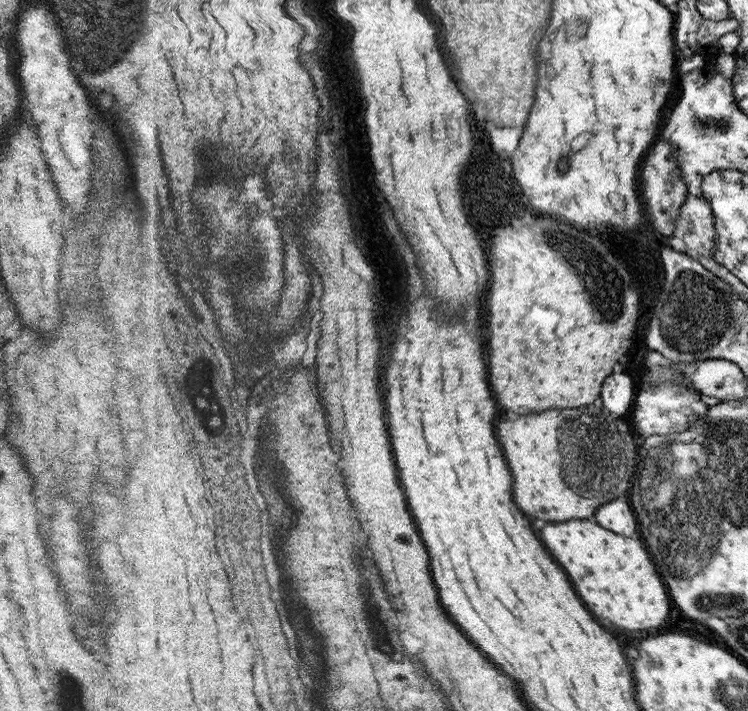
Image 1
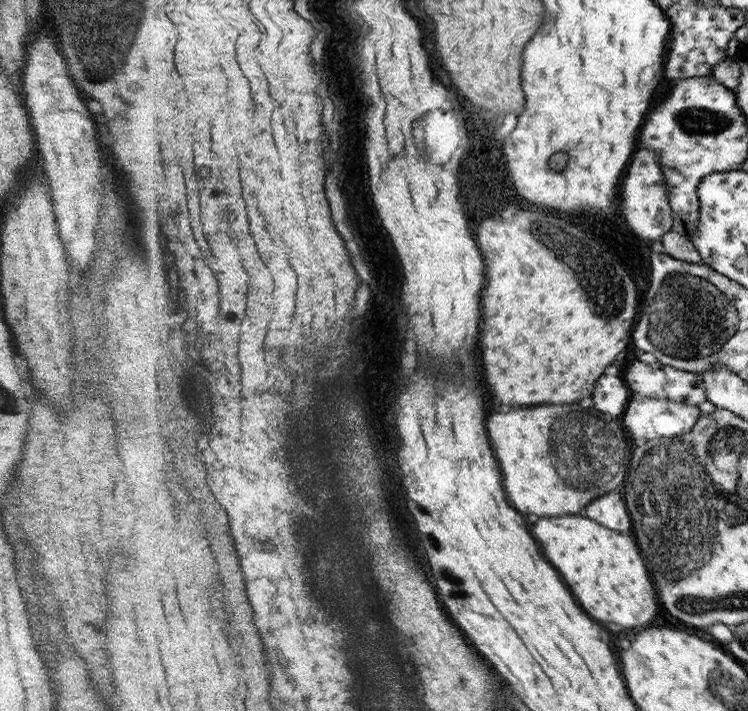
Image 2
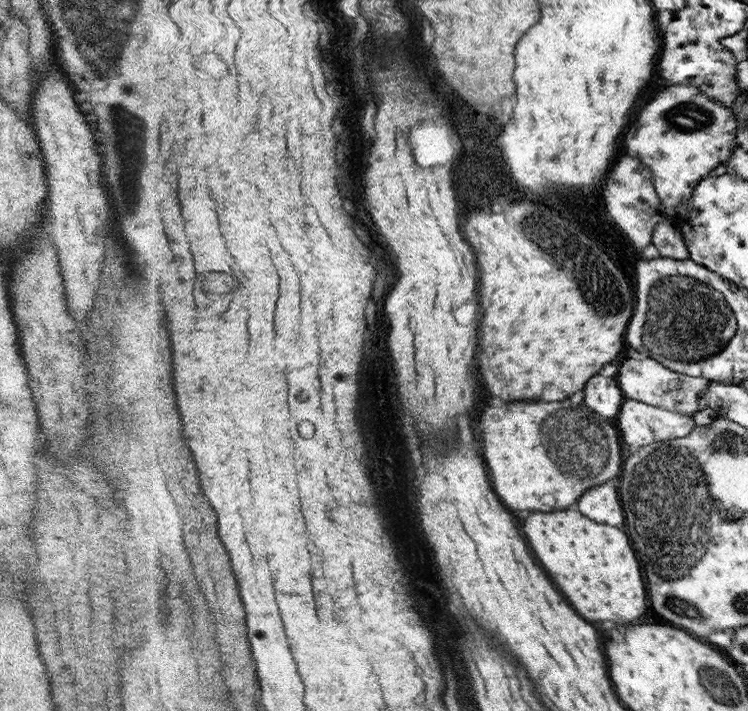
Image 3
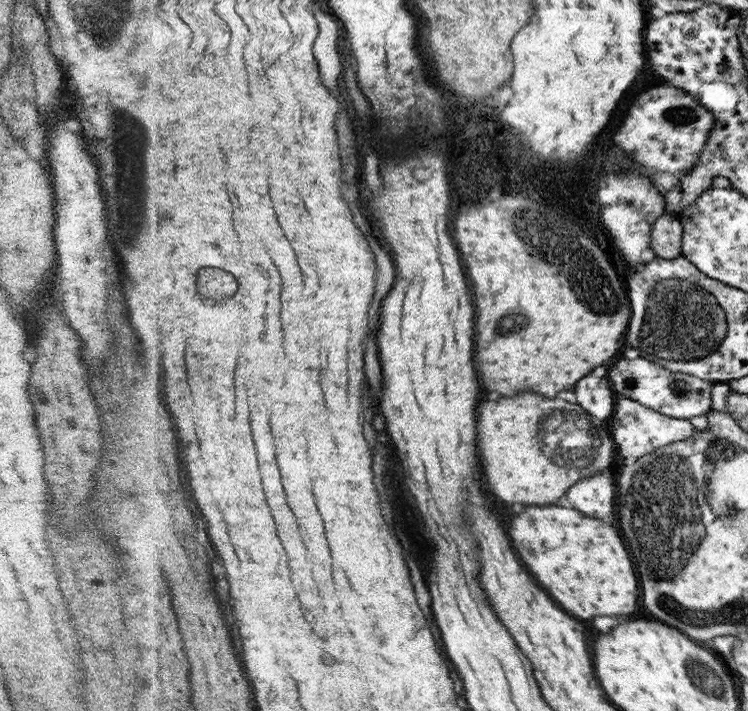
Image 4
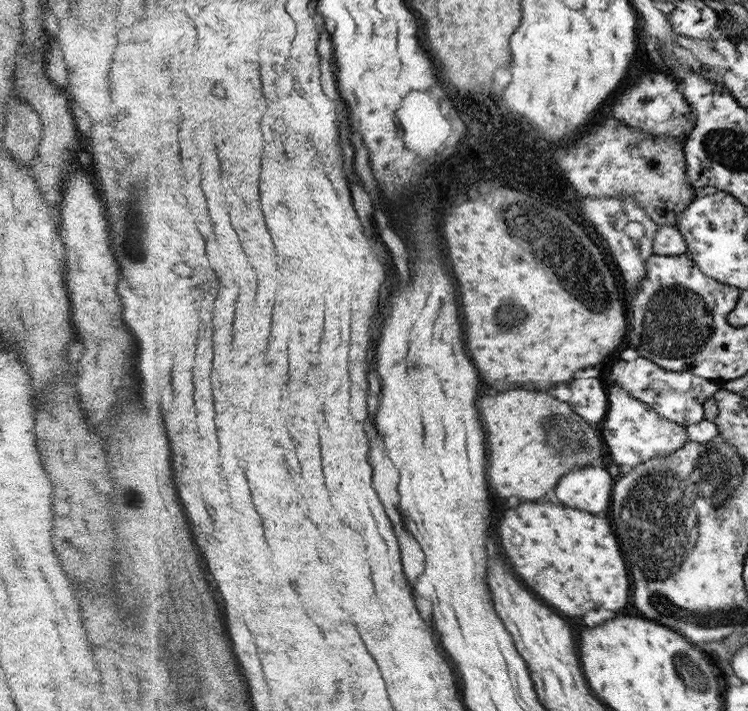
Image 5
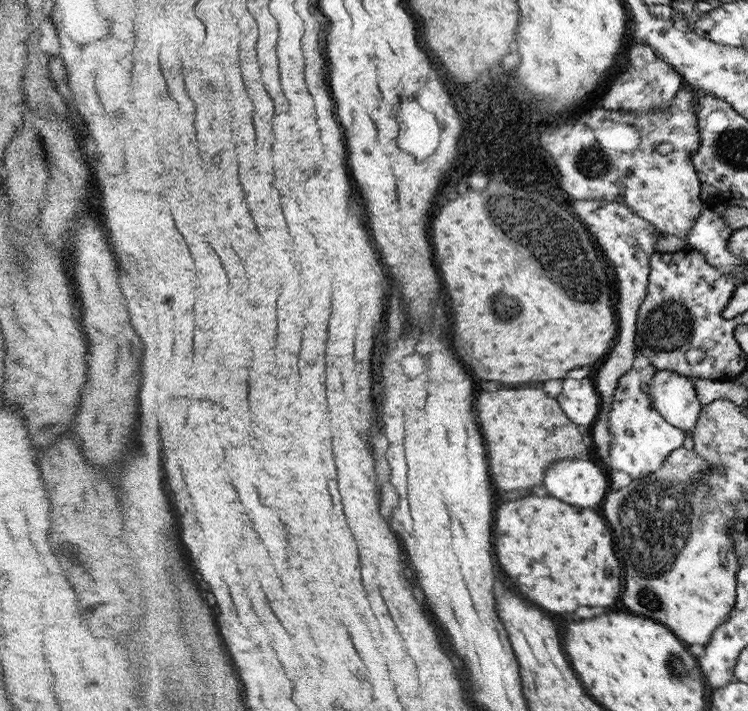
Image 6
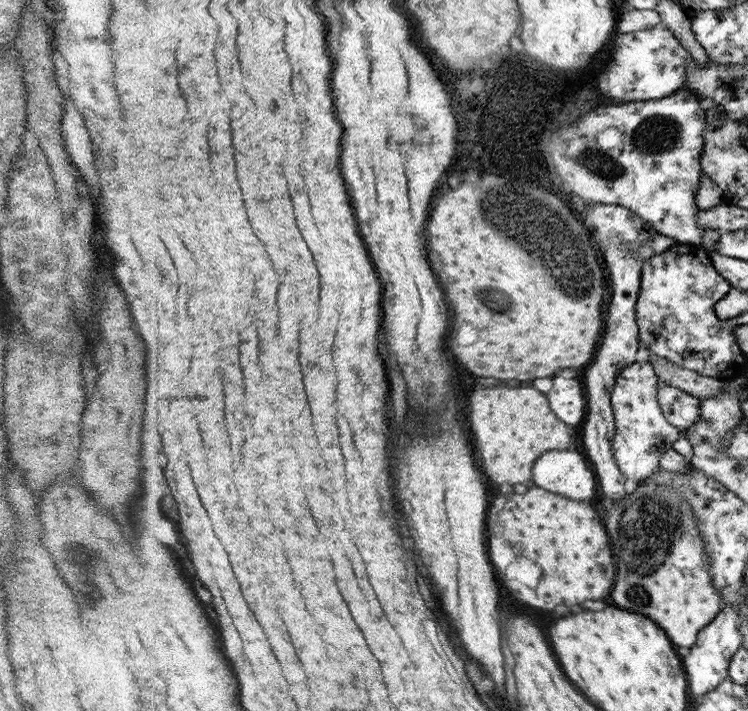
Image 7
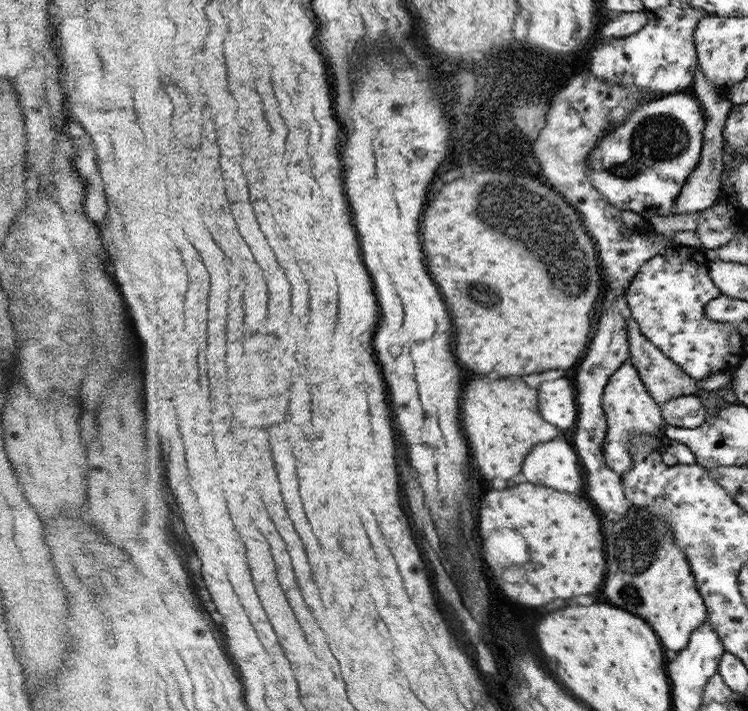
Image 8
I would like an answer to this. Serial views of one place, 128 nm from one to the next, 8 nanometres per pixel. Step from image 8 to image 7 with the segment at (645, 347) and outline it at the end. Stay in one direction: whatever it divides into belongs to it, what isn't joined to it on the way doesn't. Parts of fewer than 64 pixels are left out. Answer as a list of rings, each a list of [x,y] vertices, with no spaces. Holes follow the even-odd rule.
[[[652,352],[649,355],[648,363],[655,368],[659,382],[679,388],[700,400],[709,399],[718,393],[723,393],[732,384],[732,381],[704,376],[680,365],[672,364],[668,360],[660,360],[658,356],[652,356]]]

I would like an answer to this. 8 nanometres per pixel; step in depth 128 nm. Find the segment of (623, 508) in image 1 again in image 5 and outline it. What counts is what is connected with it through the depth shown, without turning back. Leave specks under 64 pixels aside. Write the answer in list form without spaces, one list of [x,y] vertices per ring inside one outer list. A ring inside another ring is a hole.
[[[590,465],[568,471],[568,476],[559,478],[555,490],[562,504],[572,504],[572,508],[584,508],[598,514],[610,506],[612,484],[612,476],[604,468]]]

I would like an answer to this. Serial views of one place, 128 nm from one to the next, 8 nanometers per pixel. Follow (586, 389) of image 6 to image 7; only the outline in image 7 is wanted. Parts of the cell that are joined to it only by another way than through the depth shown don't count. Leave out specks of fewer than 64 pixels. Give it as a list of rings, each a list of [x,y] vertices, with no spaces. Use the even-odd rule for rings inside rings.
[[[554,378],[552,390],[546,392],[548,400],[552,400],[552,412],[560,416],[560,420],[568,426],[582,425],[587,411],[587,398],[583,384],[576,378]]]

